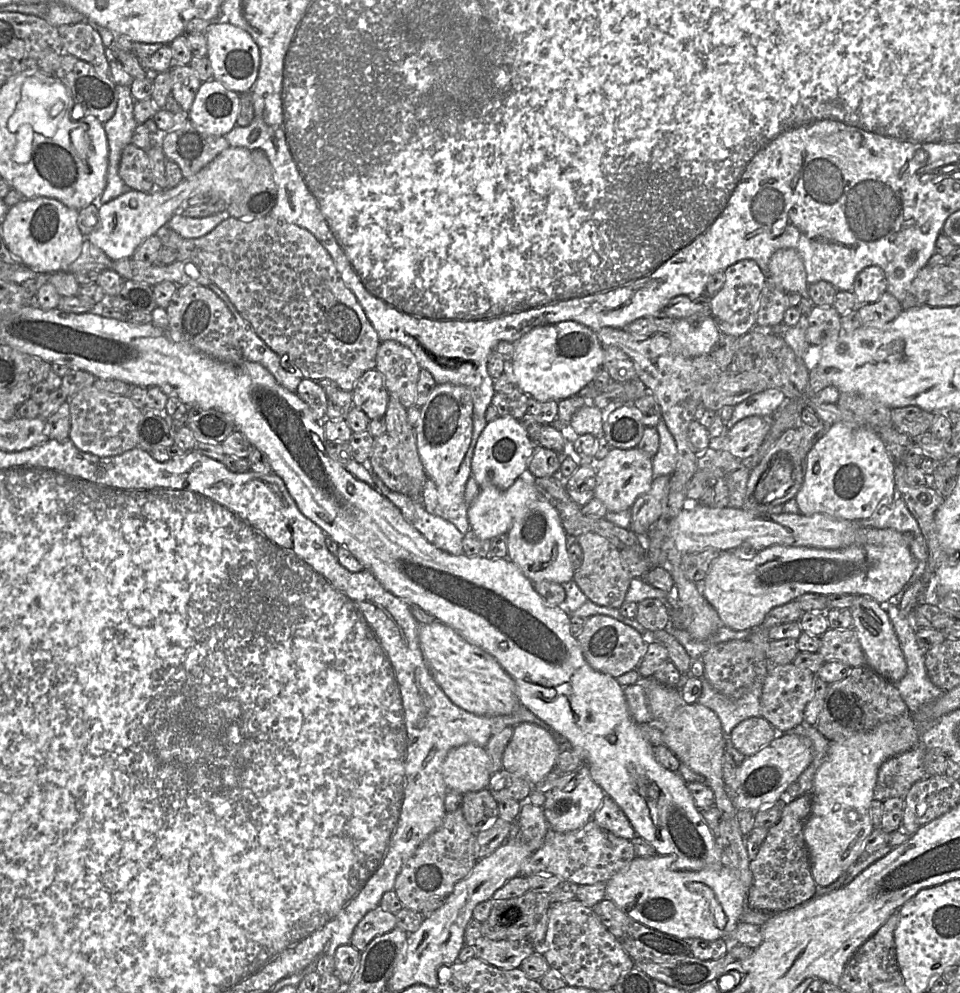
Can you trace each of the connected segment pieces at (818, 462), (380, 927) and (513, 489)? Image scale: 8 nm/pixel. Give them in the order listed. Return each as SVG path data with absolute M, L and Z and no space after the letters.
M847 421L835 423L807 454L803 483L795 496L800 513L807 516L826 514L845 520L870 518L877 509L894 500L894 468L882 440L870 427Z
M381 906L370 910L356 925L350 945L360 953L376 937L392 931L396 927L396 916Z
M519 477L507 490L500 490L495 486L480 487L481 490L475 501L468 506L467 516L471 530L481 540L506 534L516 518L523 516L528 506L541 498L534 483Z

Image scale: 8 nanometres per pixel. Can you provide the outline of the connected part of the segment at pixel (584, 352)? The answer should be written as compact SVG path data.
M560 322L532 328L514 344L509 366L515 386L538 401L561 401L579 395L603 368L604 346L596 331L578 322Z

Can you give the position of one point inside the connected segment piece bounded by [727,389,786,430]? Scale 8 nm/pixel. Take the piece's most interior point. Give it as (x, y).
(764, 404)

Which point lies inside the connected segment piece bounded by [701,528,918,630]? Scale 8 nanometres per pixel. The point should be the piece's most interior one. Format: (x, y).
(743, 591)

